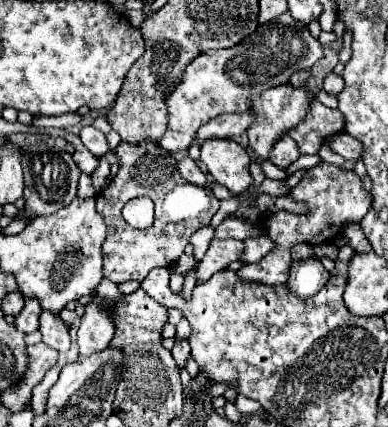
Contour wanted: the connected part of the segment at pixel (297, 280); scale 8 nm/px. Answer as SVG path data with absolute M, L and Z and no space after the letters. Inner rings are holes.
M310 257L310 259L292 263L286 285L292 289L292 293L298 293L300 297L312 297L322 289L322 285L326 283L326 277L328 277L328 271L320 263L320 259Z

